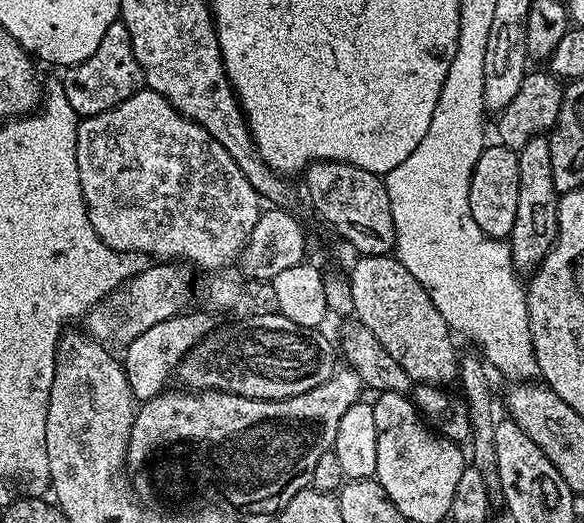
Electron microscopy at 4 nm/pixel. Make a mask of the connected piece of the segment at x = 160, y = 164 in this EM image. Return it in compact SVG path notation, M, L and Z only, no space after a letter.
M147 88L106 112L81 118L76 126L76 159L90 224L111 250L224 270L239 259L262 213L262 199L226 148L206 128L179 114L162 95Z

